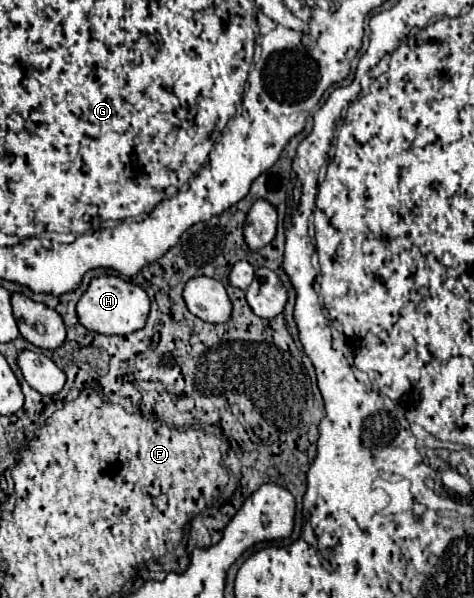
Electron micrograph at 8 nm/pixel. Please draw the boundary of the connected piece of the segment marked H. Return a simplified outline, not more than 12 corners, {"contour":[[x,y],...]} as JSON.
{"contour":[[118,276],[94,278],[76,304],[98,334],[144,328],[148,294]]}

